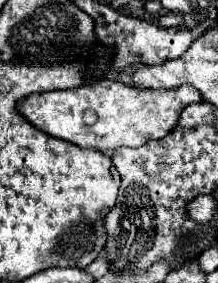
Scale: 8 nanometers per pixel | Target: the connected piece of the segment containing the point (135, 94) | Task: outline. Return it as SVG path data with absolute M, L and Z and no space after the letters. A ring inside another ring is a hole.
M99 79L81 87L35 93L17 101L17 111L43 133L99 151L115 151L119 147L139 147L149 139L165 137L177 123L179 109L201 101L199 91L191 85L177 89L141 89L127 87L111 79ZM93 115L93 117L91 117Z

